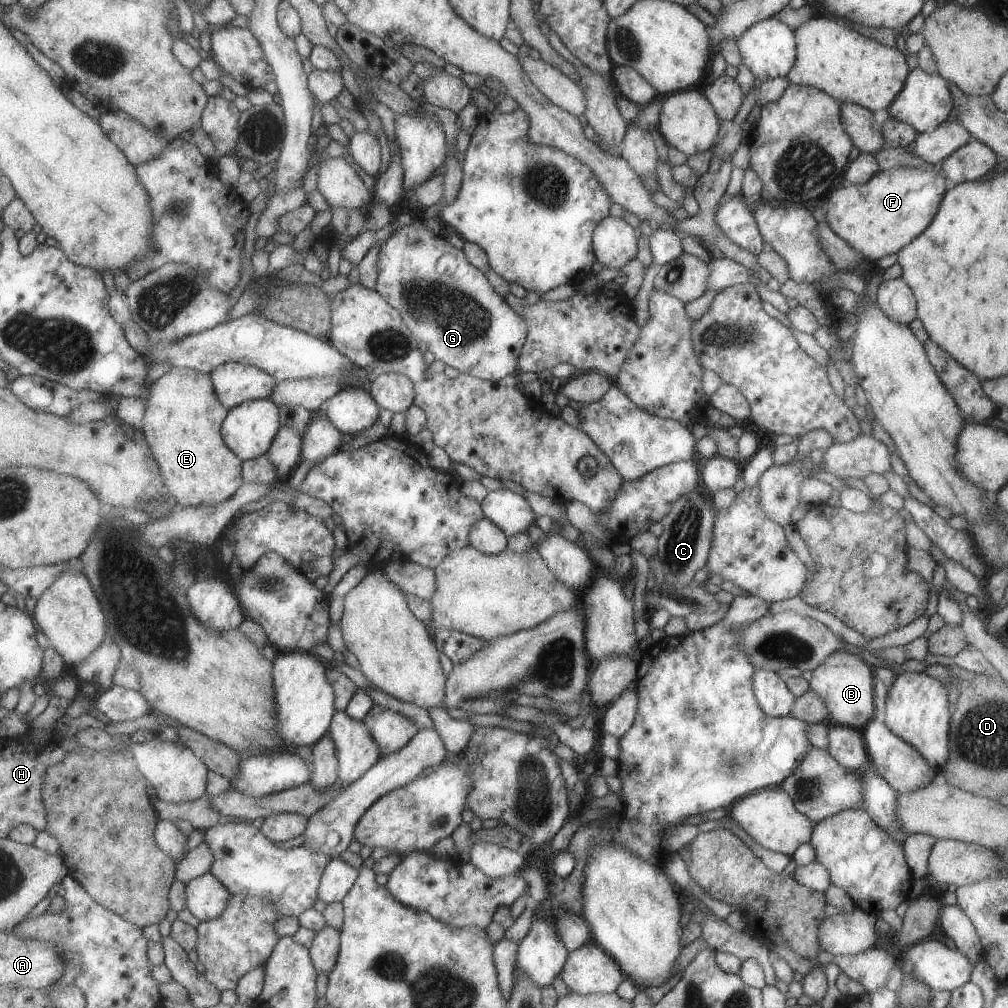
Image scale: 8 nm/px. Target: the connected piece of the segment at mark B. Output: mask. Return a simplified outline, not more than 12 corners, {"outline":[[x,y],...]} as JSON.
{"outline":[[837,650],[808,689],[837,724],[861,732],[874,718],[873,667]]}

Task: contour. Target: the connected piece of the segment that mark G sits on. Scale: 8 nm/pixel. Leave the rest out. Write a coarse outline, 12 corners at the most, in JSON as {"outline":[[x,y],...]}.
{"outline":[[421,220],[378,248],[374,290],[434,360],[490,382],[528,330]]}

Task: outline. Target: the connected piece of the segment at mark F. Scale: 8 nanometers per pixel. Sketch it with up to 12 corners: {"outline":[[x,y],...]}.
{"outline":[[897,166],[827,198],[826,226],[871,262],[933,221],[935,169]]}

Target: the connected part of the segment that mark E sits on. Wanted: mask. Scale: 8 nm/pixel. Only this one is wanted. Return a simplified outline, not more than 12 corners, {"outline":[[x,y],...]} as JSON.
{"outline":[[211,373],[152,383],[141,430],[175,503],[246,484]]}

